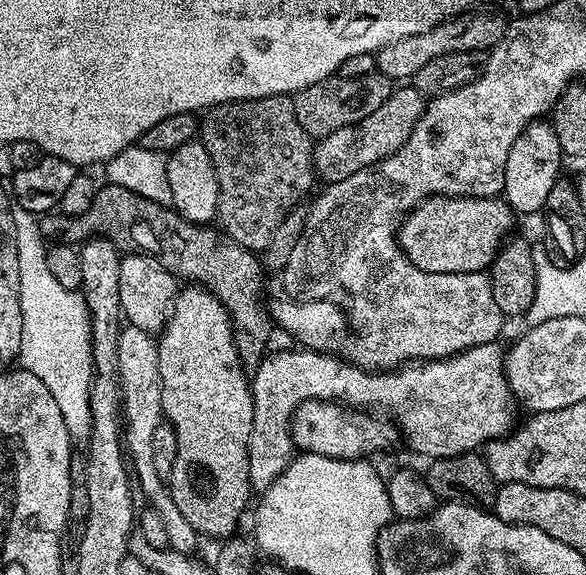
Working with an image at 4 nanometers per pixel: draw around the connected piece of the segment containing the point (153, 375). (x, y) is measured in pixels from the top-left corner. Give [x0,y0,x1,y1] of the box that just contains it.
[116,324,198,554]

